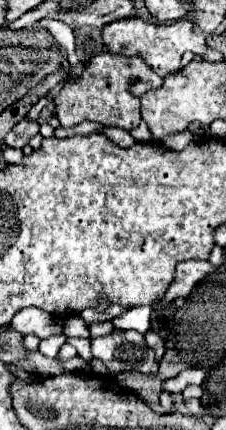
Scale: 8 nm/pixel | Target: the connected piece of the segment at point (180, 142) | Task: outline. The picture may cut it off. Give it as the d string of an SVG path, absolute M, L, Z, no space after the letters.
M185 130L185 132L181 132L181 134L177 134L177 138L175 138L175 142L167 142L167 146L171 148L171 150L183 150L187 144L191 144L193 142L193 134L189 132L189 130Z

